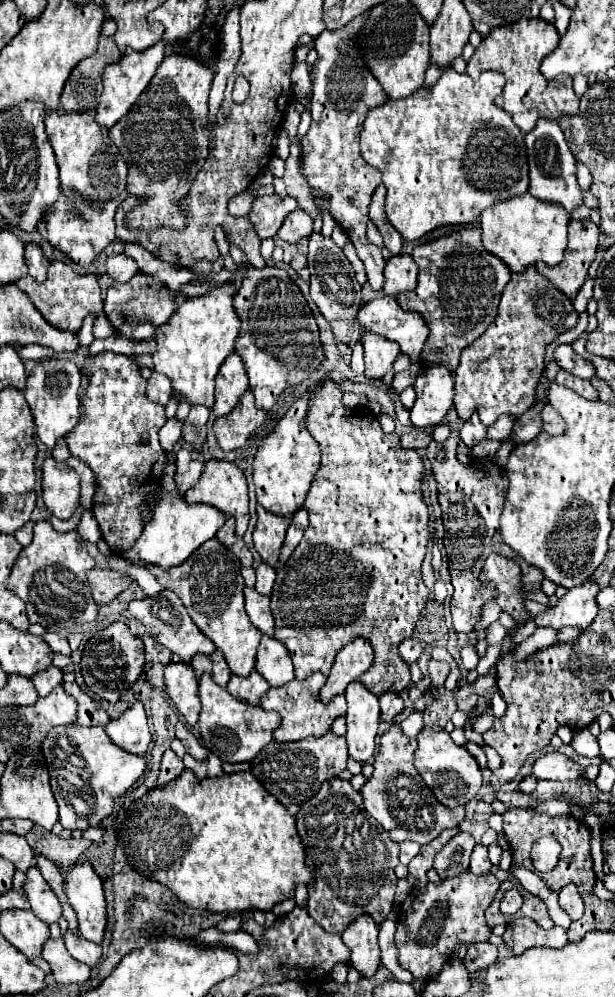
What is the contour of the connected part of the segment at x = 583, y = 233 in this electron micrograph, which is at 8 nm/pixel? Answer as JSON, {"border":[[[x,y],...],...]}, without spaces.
{"border":[[[571,220],[569,222],[569,244],[565,258],[557,266],[545,266],[537,262],[537,272],[545,276],[557,290],[567,298],[575,298],[585,282],[587,268],[595,260],[599,226],[593,220]]]}

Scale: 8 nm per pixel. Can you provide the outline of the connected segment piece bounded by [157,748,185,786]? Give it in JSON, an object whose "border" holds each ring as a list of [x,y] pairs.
{"border":[[[167,748],[165,754],[163,754],[163,760],[161,760],[161,772],[159,772],[157,784],[159,784],[159,786],[165,786],[167,782],[175,780],[183,770],[185,770],[183,760],[181,760],[171,748]]]}

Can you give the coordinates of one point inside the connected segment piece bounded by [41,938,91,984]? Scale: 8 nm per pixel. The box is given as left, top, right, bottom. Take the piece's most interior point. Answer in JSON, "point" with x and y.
{"point":[65,968]}

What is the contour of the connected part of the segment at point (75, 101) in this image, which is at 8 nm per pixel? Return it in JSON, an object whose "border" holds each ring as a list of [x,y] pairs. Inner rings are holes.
{"border":[[[101,36],[95,56],[81,60],[73,68],[71,76],[67,78],[61,94],[61,106],[65,110],[93,112],[103,92],[103,84],[101,84],[103,68],[111,62],[117,62],[119,58],[121,58],[121,52],[117,50],[113,38]]]}

